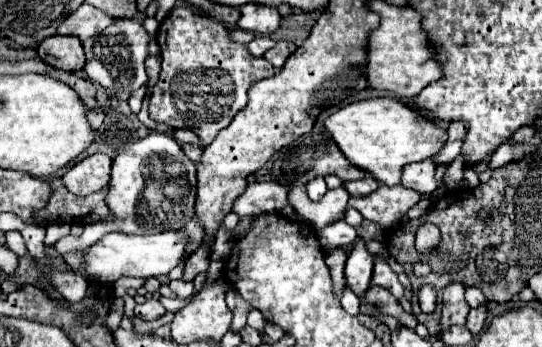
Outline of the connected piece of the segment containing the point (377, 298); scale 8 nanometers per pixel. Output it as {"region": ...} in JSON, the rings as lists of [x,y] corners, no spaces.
{"region":[[[370,286],[362,300],[364,300],[366,304],[374,306],[380,314],[396,318],[402,326],[406,326],[406,328],[410,328],[410,330],[414,330],[414,328],[416,328],[416,324],[418,324],[416,316],[414,316],[414,314],[406,314],[406,312],[404,312],[404,308],[400,306],[400,302],[398,302],[398,300],[394,300],[394,296],[390,296],[390,292],[386,292],[384,288]]]}

